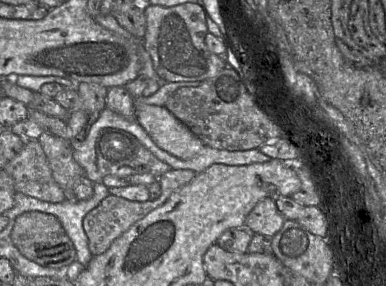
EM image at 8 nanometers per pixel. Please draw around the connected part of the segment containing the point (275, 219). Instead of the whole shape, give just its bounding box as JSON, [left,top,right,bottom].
[244,197,285,239]

